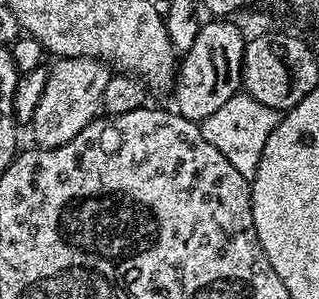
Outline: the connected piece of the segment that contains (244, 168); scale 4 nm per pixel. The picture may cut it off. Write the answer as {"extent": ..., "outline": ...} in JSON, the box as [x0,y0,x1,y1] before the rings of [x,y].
{"extent":[199,94,281,181],"outline":[[[236,94],[225,102],[225,106],[219,107],[209,118],[205,118],[199,124],[201,134],[205,142],[217,146],[225,159],[237,169],[247,181],[252,181],[257,174],[257,166],[261,162],[261,154],[265,150],[265,142],[269,142],[269,134],[278,126],[281,116],[269,106],[257,102],[255,98],[246,94]]]}

